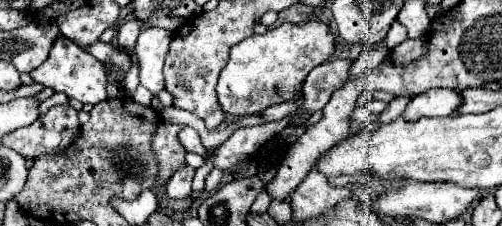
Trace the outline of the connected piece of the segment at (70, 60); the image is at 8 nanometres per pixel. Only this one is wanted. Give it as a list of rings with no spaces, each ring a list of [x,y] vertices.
[[[60,35],[52,43],[48,59],[32,71],[32,77],[36,83],[42,83],[44,87],[52,87],[54,91],[66,93],[68,97],[78,99],[82,103],[96,105],[96,103],[108,99],[106,97],[106,67],[98,59],[94,59],[90,53],[78,49],[78,45],[72,43],[70,39],[66,39],[64,35]]]

